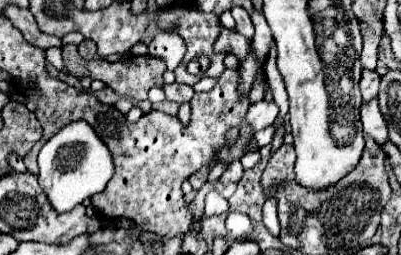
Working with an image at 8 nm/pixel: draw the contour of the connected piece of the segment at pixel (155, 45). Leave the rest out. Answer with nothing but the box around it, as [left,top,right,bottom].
[147,32,183,70]

